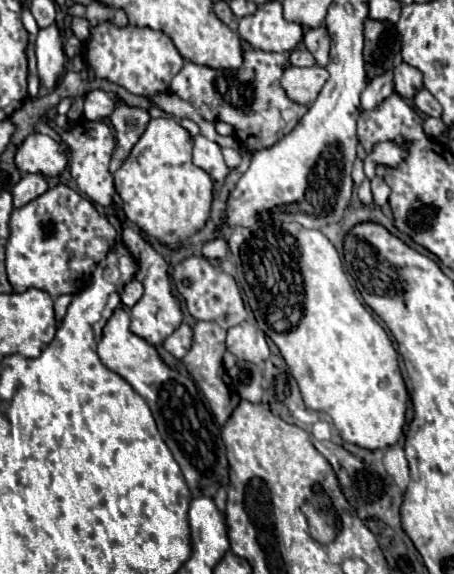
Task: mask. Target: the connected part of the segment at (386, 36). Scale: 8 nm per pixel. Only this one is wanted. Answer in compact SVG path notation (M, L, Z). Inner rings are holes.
M365 20L365 68L367 74L383 74L393 66L401 50L401 40L393 24Z

